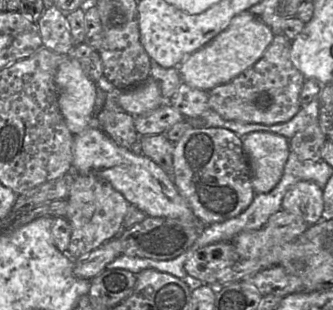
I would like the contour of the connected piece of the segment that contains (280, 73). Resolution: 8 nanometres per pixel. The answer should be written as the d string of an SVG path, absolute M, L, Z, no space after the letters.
M275 35L262 57L249 69L228 83L208 91L211 110L225 120L272 125L292 119L301 108L300 92L305 76L292 64L292 40Z

